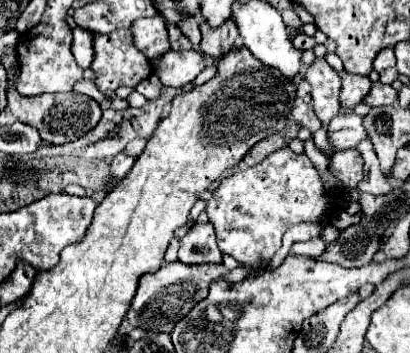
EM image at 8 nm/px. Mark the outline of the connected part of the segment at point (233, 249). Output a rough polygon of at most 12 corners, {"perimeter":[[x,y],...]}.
{"perimeter":[[289,147],[207,201],[221,253],[269,263],[289,227],[343,209]]}

